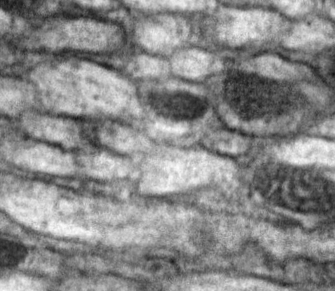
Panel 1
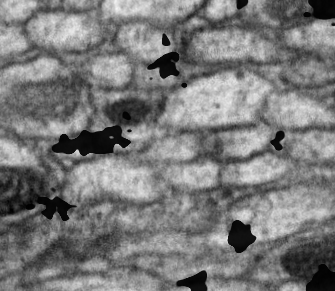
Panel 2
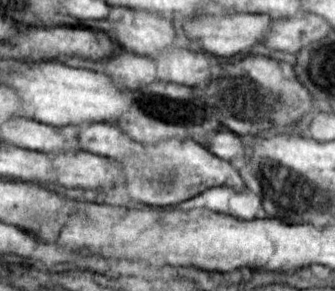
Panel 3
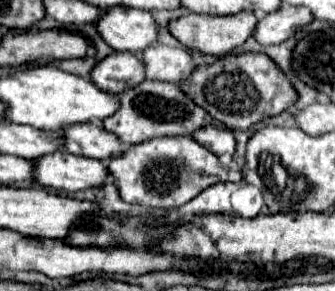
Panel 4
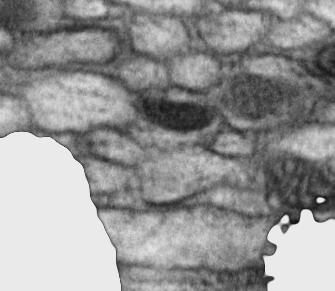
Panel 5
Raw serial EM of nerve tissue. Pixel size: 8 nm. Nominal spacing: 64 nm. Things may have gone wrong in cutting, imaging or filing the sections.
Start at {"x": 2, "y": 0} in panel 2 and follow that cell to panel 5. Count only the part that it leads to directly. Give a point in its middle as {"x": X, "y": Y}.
{"x": 280, "y": 4}

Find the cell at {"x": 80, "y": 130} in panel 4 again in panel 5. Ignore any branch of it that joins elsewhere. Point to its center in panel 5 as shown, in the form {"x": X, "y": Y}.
{"x": 114, "y": 145}

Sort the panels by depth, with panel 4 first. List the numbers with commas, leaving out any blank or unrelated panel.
4, 3, 5, 1, 2

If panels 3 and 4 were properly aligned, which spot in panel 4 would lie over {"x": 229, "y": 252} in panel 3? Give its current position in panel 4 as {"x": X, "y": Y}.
{"x": 234, "y": 249}

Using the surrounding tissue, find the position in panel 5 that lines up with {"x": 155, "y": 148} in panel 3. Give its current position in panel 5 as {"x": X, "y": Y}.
{"x": 153, "y": 149}

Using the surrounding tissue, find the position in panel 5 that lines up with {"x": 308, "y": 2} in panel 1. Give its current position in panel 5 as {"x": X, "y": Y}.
{"x": 302, "y": 4}

